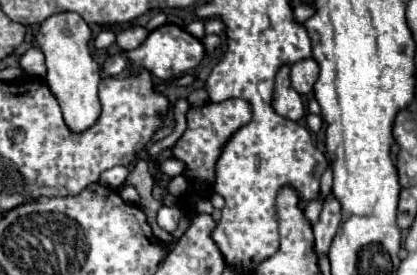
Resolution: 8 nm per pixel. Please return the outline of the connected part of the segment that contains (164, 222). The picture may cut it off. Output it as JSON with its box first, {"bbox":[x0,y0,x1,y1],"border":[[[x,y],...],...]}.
{"bbox":[158,207,180,233],"border":[[[162,207],[158,211],[158,225],[160,229],[172,233],[176,227],[178,227],[178,221],[180,221],[180,209],[178,207]]]}

